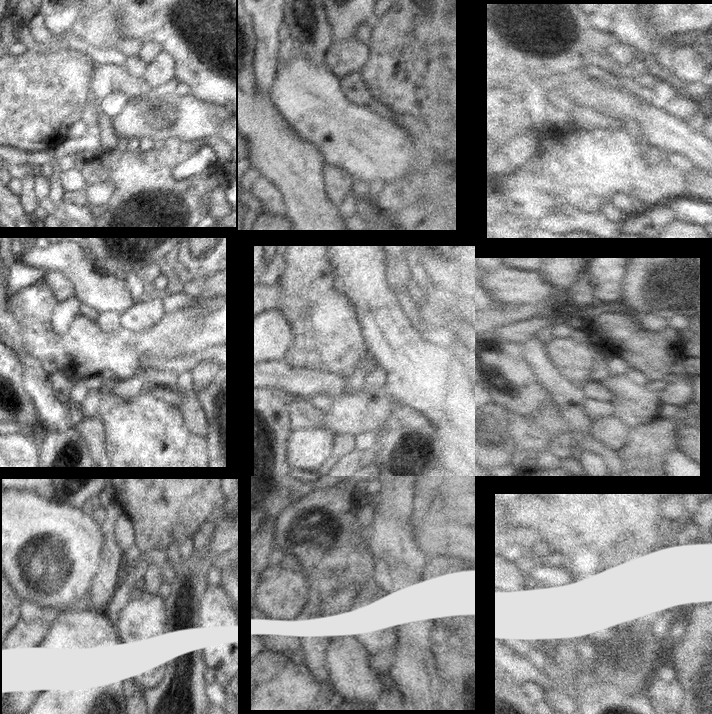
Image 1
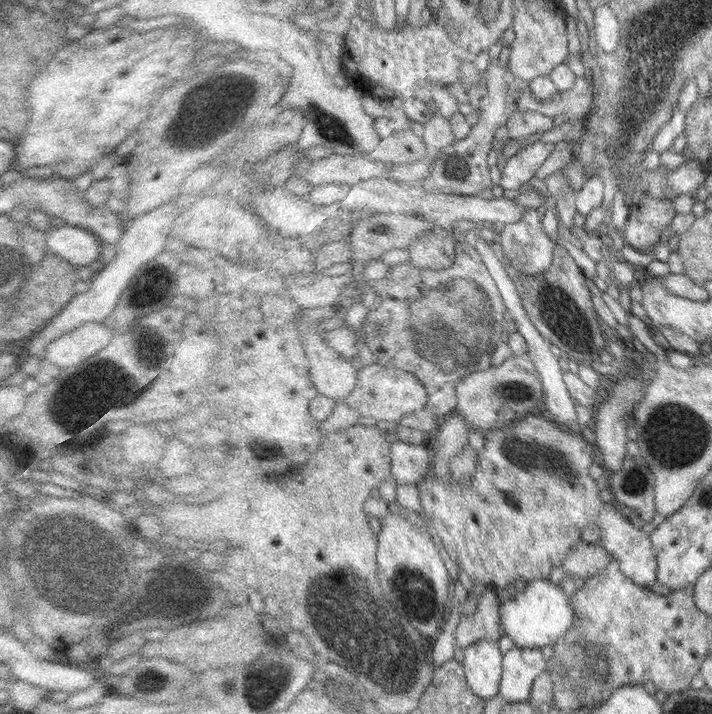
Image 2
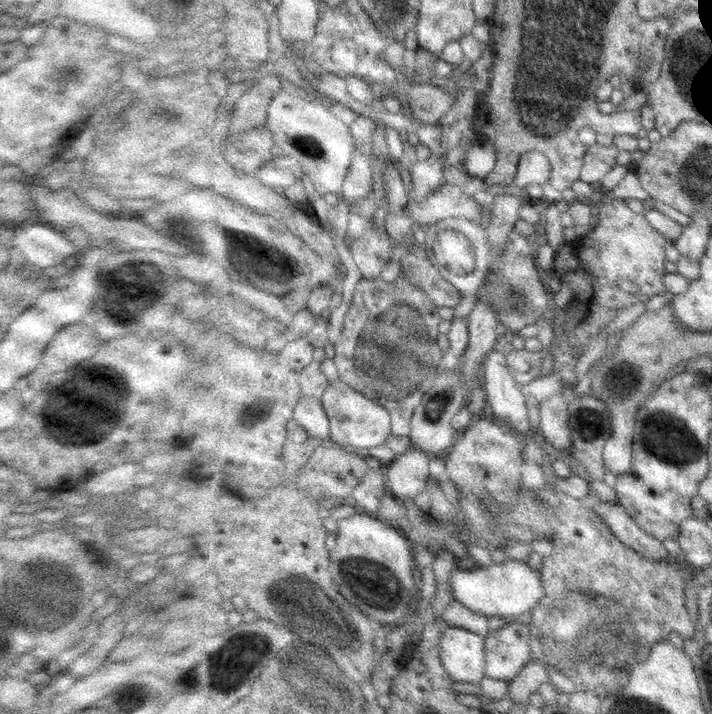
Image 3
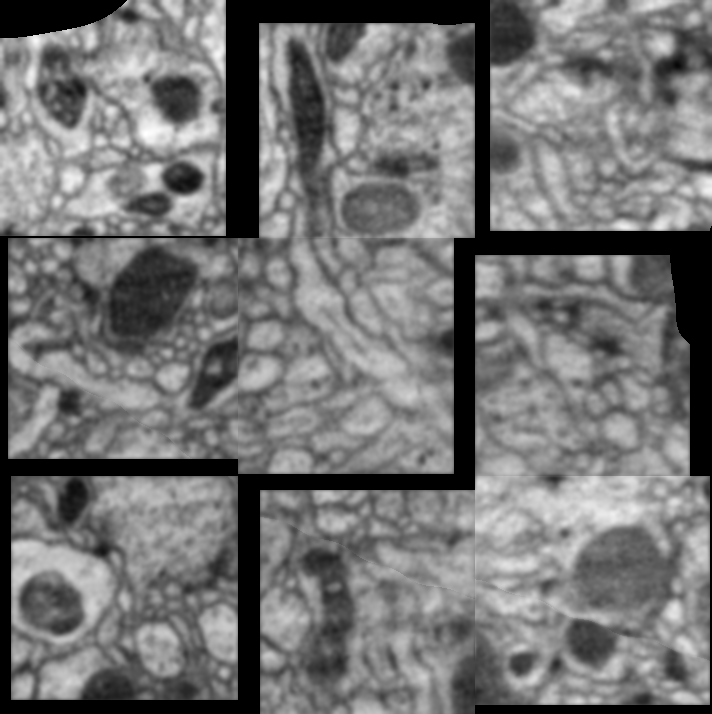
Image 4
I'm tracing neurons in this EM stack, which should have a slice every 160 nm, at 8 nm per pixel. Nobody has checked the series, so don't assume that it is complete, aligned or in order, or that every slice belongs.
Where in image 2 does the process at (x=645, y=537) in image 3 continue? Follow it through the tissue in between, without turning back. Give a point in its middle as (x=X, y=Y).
(x=534, y=498)

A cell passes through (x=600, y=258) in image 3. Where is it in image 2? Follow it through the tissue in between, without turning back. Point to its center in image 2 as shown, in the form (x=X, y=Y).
(x=701, y=322)

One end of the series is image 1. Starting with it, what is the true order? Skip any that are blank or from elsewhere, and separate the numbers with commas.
1, 4, 2, 3

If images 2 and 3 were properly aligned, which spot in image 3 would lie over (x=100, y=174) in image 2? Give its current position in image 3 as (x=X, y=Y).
(x=55, y=176)

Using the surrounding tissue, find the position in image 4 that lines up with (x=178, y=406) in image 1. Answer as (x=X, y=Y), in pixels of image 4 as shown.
(x=213, y=453)

